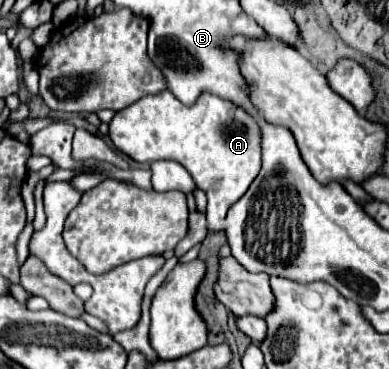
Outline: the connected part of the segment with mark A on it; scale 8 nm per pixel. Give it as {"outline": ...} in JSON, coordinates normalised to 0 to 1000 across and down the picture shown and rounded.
{"outline":[[[442,249],[380,255],[308,298],[283,331],[283,379],[350,439],[452,434],[535,531],[530,623],[576,629],[581,575],[612,547],[668,466],[668,352],[632,304],[550,255],[519,255],[499,287],[473,287]]]}

